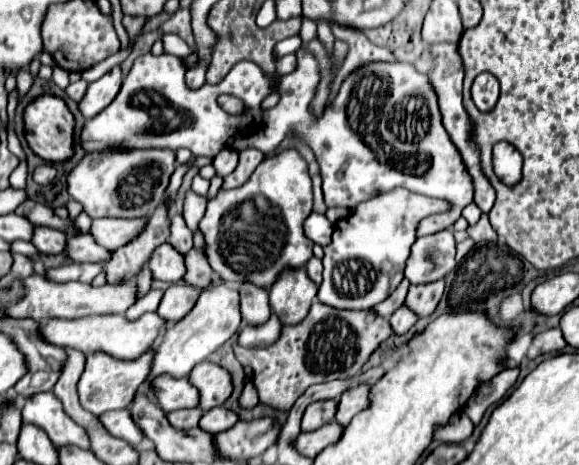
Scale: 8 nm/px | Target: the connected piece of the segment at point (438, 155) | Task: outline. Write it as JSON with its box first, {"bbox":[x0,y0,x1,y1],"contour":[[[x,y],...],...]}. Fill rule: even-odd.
{"bbox":[81,48,473,236],"contour":[[[299,48],[295,56],[295,72],[279,76],[279,80],[263,72],[257,64],[243,60],[217,86],[203,84],[197,90],[185,86],[185,66],[175,66],[171,54],[139,56],[123,80],[117,98],[83,126],[81,142],[87,152],[109,146],[189,148],[193,156],[215,158],[225,148],[237,152],[257,148],[269,154],[287,136],[295,135],[317,158],[327,206],[353,208],[377,192],[407,188],[453,204],[449,212],[423,218],[417,226],[417,236],[451,228],[461,210],[473,202],[473,178],[441,124],[437,98],[429,90],[427,74],[417,72],[409,62],[369,62],[343,80],[333,102],[315,117],[308,109],[320,79],[317,58],[307,48]],[[273,92],[279,92],[279,104],[265,110],[261,102]],[[221,94],[237,96],[243,100],[245,110],[241,114],[223,112],[217,104]],[[411,98],[417,98],[417,106],[409,104]]]}

